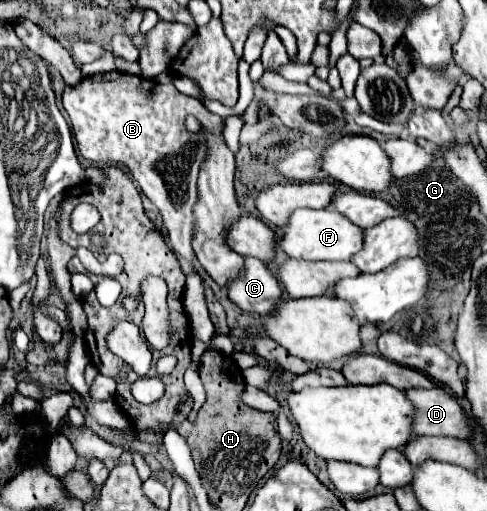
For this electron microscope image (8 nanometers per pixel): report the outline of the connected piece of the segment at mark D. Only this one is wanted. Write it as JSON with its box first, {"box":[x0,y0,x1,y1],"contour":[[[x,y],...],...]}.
{"box":[406,389,470,439],"contour":[[[408,389],[406,397],[414,407],[412,431],[416,435],[446,435],[458,439],[470,435],[458,401],[444,389]]]}

